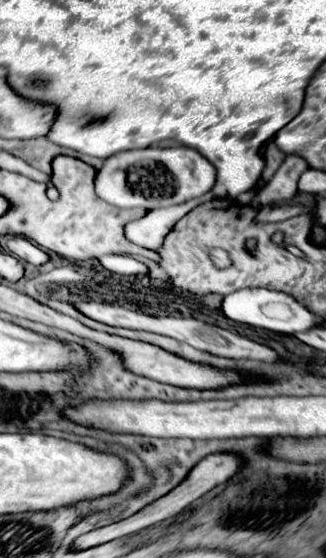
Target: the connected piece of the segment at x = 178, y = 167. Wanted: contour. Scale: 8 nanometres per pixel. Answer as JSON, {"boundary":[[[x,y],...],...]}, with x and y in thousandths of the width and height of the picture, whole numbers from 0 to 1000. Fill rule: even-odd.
{"boundary":[[[577,262],[442,265],[442,269],[362,272],[337,280],[301,305],[294,344],[301,351],[313,351],[313,358],[362,373],[436,369],[448,376],[472,376],[607,355],[644,344],[656,326],[663,326],[656,294],[595,265]]]}

